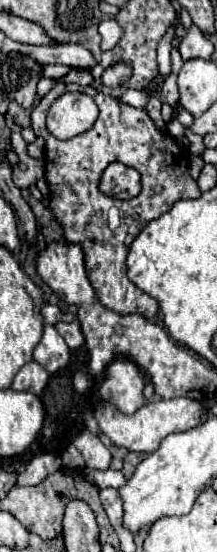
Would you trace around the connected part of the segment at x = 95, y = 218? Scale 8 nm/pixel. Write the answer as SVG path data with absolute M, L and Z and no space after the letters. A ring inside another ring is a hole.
M59 83L45 97L41 97L39 105L31 113L33 133L45 141L45 179L53 191L49 207L63 225L65 241L81 245L85 253L87 275L93 289L97 291L99 301L117 313L139 313L147 319L153 319L159 305L151 295L129 281L125 259L133 239L153 219L159 219L161 213L169 211L177 199L197 199L201 195L197 183L189 175L191 155L167 133L165 127L157 127L145 109L125 105L101 91L95 95L95 103L99 105L97 123L75 139L55 139L45 127L45 117L51 103L67 91L83 93L83 87L75 83ZM115 161L141 173L141 193L129 201L111 199L99 189L101 173ZM111 207L117 207L123 217L123 223L115 231L107 227L107 211Z

